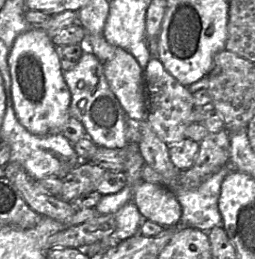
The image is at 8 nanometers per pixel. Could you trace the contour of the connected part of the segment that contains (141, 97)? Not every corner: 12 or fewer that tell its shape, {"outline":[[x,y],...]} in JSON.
{"outline":[[85,35],[83,52],[102,63],[126,116],[146,118],[144,72],[135,57]]}

